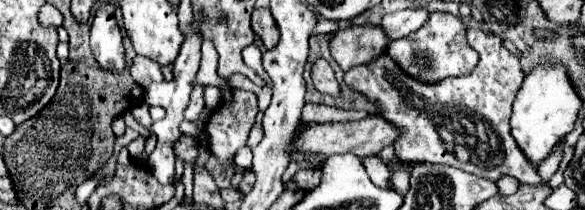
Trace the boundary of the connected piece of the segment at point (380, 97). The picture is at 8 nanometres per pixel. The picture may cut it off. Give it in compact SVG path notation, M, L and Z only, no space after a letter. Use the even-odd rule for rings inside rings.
M468 29L468 43L478 51L480 61L466 77L448 77L438 83L418 81L404 73L384 49L384 53L370 63L348 69L344 73L344 83L380 107L374 113L368 113L370 117L380 117L398 131L392 145L398 159L440 163L458 169L466 167L468 173L488 177L490 181L498 181L502 175L512 175L520 183L540 185L542 179L536 173L536 165L532 165L520 151L508 123L514 97L524 81L518 57L502 45L500 37L484 33L482 29Z

